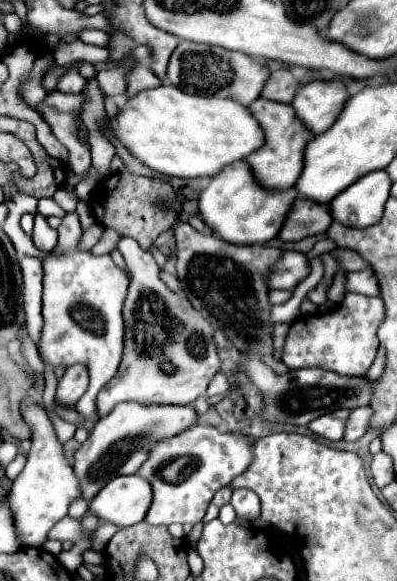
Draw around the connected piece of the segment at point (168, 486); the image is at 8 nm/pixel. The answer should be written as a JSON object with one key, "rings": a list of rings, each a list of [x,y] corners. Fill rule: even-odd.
{"rings":[[[193,425],[177,437],[155,443],[149,459],[137,471],[153,487],[153,505],[147,511],[145,521],[151,525],[171,525],[189,523],[195,525],[203,521],[207,505],[213,495],[229,485],[239,473],[245,473],[253,461],[253,437],[243,433],[219,433],[211,425]],[[183,459],[191,459],[189,465],[193,473],[183,479]]]}

